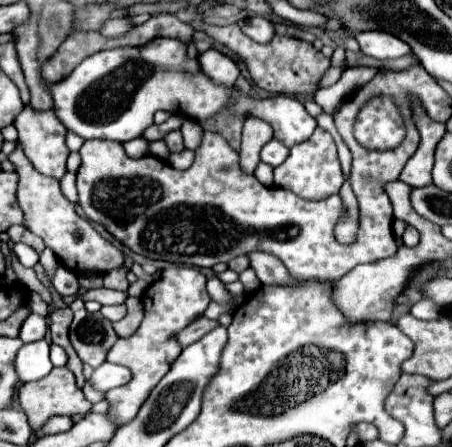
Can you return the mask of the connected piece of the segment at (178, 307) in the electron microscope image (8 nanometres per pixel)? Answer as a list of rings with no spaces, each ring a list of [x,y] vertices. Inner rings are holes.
[[[170,265],[162,271],[160,279],[154,281],[142,297],[144,305],[144,319],[138,331],[128,339],[118,339],[112,349],[108,351],[106,361],[124,365],[132,371],[132,381],[120,389],[112,389],[106,393],[110,401],[108,413],[116,419],[118,427],[132,421],[140,409],[140,405],[148,399],[150,391],[156,383],[168,373],[170,363],[180,355],[182,347],[176,341],[176,333],[192,323],[196,317],[204,313],[210,303],[210,295],[206,291],[206,277],[196,267],[188,265]]]

